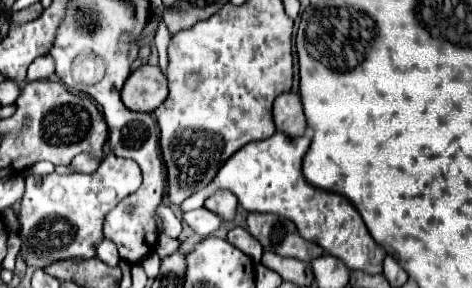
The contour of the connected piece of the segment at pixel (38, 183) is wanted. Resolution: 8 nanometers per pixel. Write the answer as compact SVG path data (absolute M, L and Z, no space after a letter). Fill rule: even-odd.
M107 154L101 166L93 174L69 174L61 176L57 172L45 176L27 176L25 178L25 196L21 198L19 208L19 238L21 238L21 252L19 256L25 260L27 266L33 268L47 268L53 262L69 260L69 258L95 258L95 248L103 240L103 220L109 210L113 210L125 196L133 194L141 186L141 170L133 160L117 158L115 154ZM57 220L65 220L73 230L51 230L51 224Z

